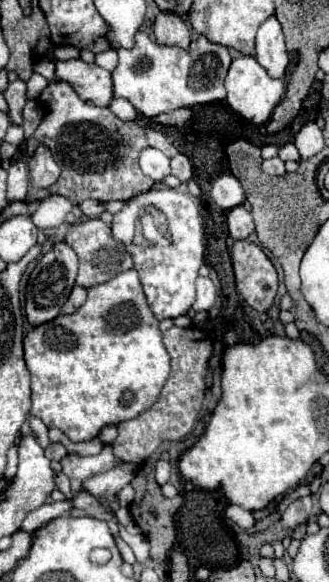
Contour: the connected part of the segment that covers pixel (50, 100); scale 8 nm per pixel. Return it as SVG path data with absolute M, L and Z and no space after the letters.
M52 81L38 97L44 107L44 117L30 137L32 145L26 145L26 153L32 155L38 145L46 145L54 153L62 173L50 187L50 193L62 195L80 205L86 199L96 201L128 201L136 191L150 191L154 181L146 177L138 167L138 153L144 147L158 147L168 157L174 157L178 149L160 133L150 127L140 127L134 121L120 121L108 107L96 107L82 101L68 83Z

